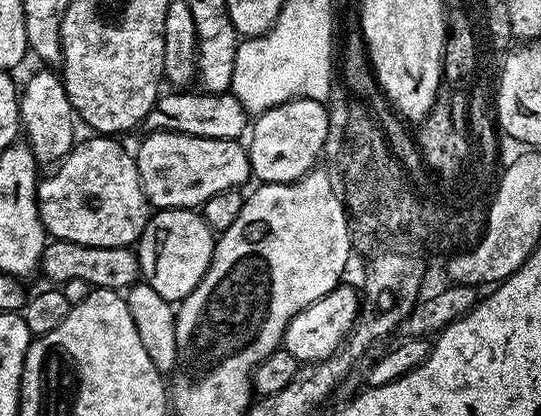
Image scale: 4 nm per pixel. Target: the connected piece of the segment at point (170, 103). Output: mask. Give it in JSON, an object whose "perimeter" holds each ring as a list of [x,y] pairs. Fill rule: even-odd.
{"perimeter":[[[178,90],[163,93],[144,120],[145,131],[182,133],[183,136],[214,138],[215,140],[239,139],[247,129],[248,113],[235,95],[227,93],[205,93],[198,90]]]}

